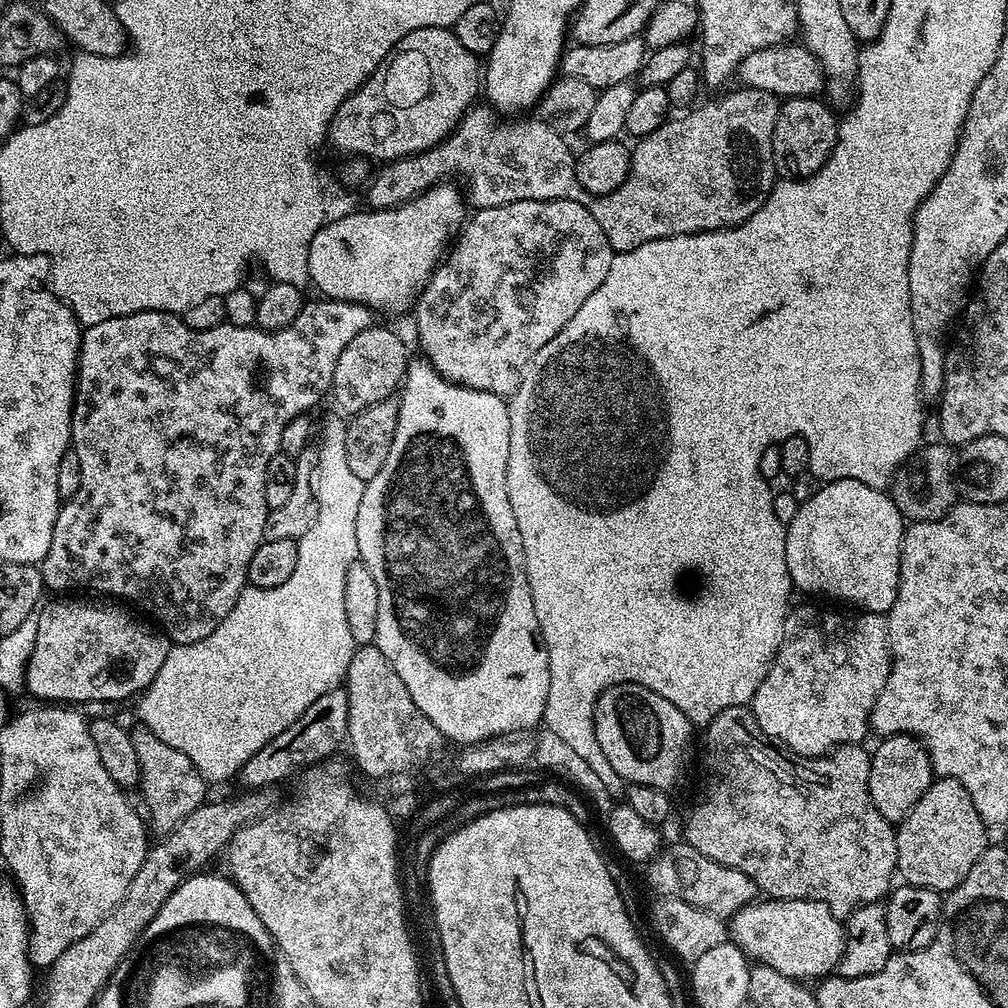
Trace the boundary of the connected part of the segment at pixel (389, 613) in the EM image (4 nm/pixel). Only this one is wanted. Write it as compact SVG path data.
M427 362L409 363L407 367L407 375L403 379L402 393L399 397L401 413L411 420L440 420L440 428L432 428L432 432L428 432L428 436L424 436L424 432L420 432L420 436L416 436L416 444L412 444L412 452L408 452L408 464L404 464L404 472L400 472L400 488L396 488L396 500L392 500L392 504L364 504L358 505L358 557L359 563L366 565L370 570L370 574L374 574L374 582L378 582L378 630L376 631L376 639L374 641L377 648L382 650L382 654L386 654L386 658L394 666L394 670L398 674L398 678L402 678L402 682L406 686L406 690L410 690L410 698L414 698L414 706L418 706L418 710L422 710L422 714L426 714L426 718L430 718L430 722L434 722L434 726L438 726L441 737L457 740L457 745L467 746L470 744L480 744L483 740L493 740L495 736L508 736L512 732L528 732L532 730L535 724L539 725L544 718L546 710L546 698L550 694L550 666L548 665L548 647L544 645L544 639L540 633L538 626L538 614L534 614L534 598L530 594L530 582L528 575L524 569L524 547L522 546L522 538L518 534L518 522L514 518L514 510L510 506L510 498L506 490L506 466L508 465L508 455L510 454L510 414L508 406L503 396L495 396L489 392L482 390L474 390L473 388L464 388L460 384L451 384L449 380L444 380L437 372L434 371L432 365Z

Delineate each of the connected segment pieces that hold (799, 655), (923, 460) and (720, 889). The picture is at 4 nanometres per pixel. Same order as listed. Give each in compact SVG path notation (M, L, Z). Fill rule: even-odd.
M812 604L793 607L789 611L784 619L782 642L750 705L764 735L800 756L827 756L843 744L863 745L864 739L870 736L872 708L892 669L887 619L879 612L840 611L844 612L831 612Z
M943 442L927 444L925 443L916 455L893 476L890 485L894 506L898 506L898 510L908 522L942 518L958 500L956 480L952 477L956 472L956 456L952 453L955 451Z
M686 842L672 844L657 852L646 865L648 884L661 897L673 896L682 902L690 902L690 906L698 906L702 910L710 910L710 914L721 918L731 918L736 912L757 899L756 883L742 870L722 866L714 862L714 858L706 858L706 854L698 854L694 846Z

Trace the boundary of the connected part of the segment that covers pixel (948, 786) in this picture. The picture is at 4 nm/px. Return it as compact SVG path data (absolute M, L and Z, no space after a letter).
M933 779L914 810L896 828L896 870L899 879L919 888L947 894L970 874L974 862L989 847L989 829L974 810L974 798L957 780Z

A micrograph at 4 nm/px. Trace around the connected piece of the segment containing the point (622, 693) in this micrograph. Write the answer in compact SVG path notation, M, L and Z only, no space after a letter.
M615 684L596 699L594 730L597 732L598 743L606 754L606 760L629 785L645 784L651 788L672 790L684 768L694 725L686 718L686 714L682 714L682 710L678 710L678 706L674 706L654 690L646 690L646 686L637 684Z

